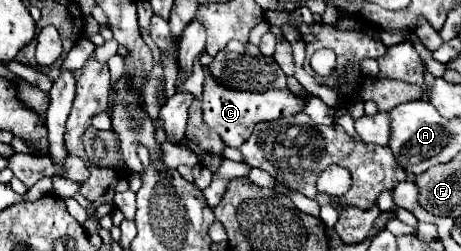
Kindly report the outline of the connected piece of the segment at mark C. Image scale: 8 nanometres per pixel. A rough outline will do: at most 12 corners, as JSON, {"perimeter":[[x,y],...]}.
{"perimeter":[[204,67],[204,123],[240,147],[262,121],[296,115],[284,91],[228,91]]}

